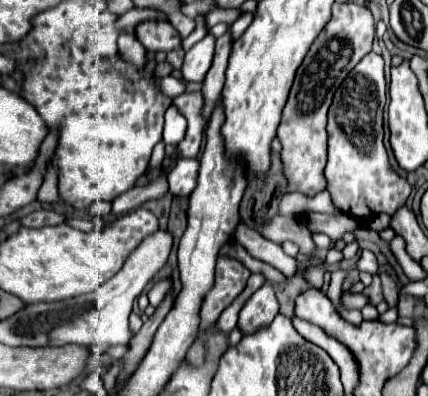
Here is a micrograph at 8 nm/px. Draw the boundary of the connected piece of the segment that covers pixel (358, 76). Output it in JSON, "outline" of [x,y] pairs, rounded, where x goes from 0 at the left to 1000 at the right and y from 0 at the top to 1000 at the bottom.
{"outline":[[[860,134],[785,225],[766,280],[766,412],[757,447],[780,518],[822,548],[869,548],[883,538],[930,533],[958,492],[949,452],[930,447],[907,412],[893,331],[893,275],[902,265],[897,149],[883,134]]]}

